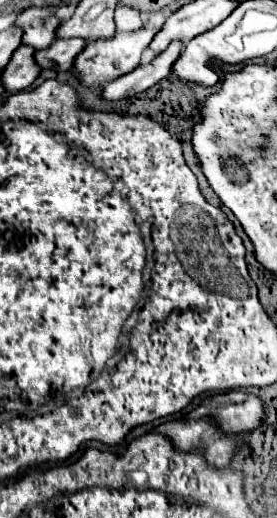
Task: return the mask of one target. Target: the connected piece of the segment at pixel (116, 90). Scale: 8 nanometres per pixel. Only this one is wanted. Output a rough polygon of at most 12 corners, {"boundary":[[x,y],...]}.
{"boundary":[[181,41],[103,89],[125,99],[159,83],[181,55]]}

